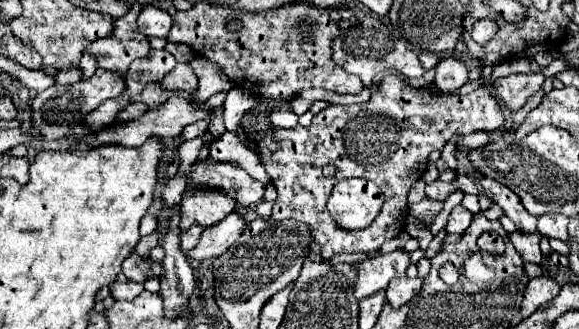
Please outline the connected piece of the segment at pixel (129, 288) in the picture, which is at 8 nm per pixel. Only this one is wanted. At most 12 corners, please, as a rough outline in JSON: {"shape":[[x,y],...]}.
{"shape":[[111,283],[113,299],[133,301],[141,291],[141,283]]}

